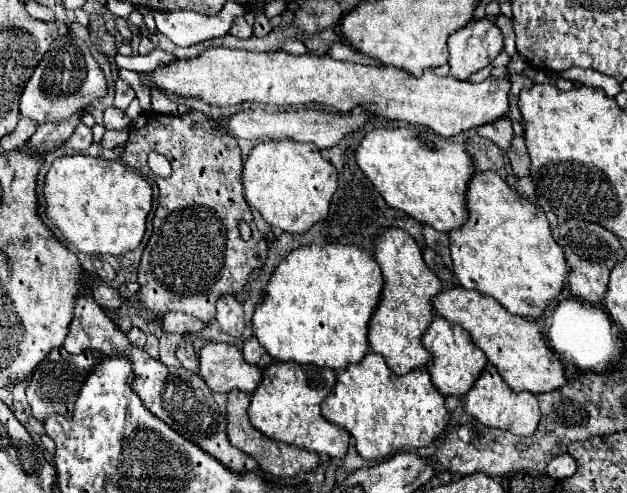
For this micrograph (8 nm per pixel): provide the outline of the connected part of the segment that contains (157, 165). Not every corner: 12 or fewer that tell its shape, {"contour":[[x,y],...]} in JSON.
{"contour":[[158,152],[148,154],[148,166],[160,178],[170,176],[170,162]]}

